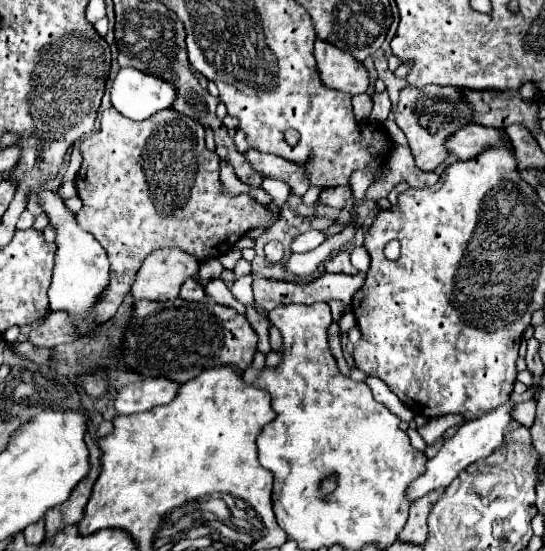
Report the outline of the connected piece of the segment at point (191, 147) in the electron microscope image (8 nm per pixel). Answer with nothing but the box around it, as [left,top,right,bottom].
[74,108,280,328]

